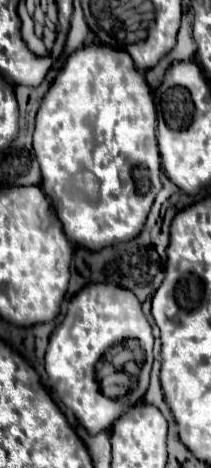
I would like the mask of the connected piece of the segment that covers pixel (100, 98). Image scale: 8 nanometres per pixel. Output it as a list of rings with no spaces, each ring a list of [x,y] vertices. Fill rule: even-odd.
[[[82,45],[74,53],[68,55],[64,67],[54,77],[54,81],[52,81],[52,85],[50,85],[48,93],[44,95],[42,105],[38,109],[36,129],[34,129],[34,151],[36,151],[36,159],[40,163],[40,169],[42,169],[42,183],[40,185],[42,185],[44,193],[50,197],[50,201],[52,201],[56,213],[58,213],[58,219],[64,225],[64,233],[68,235],[70,241],[80,243],[88,249],[102,249],[102,247],[108,247],[108,245],[114,245],[114,243],[120,243],[120,241],[134,239],[142,231],[142,225],[146,221],[150,205],[152,205],[156,193],[162,187],[162,183],[160,183],[160,153],[158,153],[158,141],[156,141],[156,125],[158,125],[158,119],[156,119],[156,107],[154,107],[152,91],[148,89],[148,83],[146,83],[144,75],[140,71],[136,71],[136,67],[132,63],[132,57],[126,51],[104,47],[104,45]],[[138,167],[148,169],[148,175],[150,175],[148,177],[150,187],[148,187],[146,193],[140,191],[138,181],[134,177],[134,171]]]

